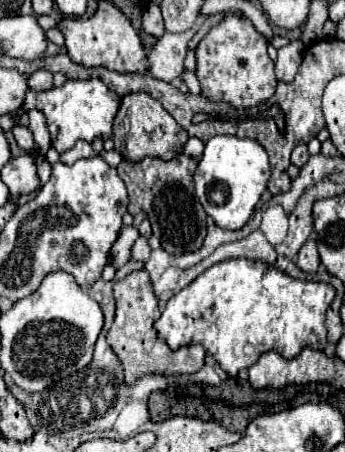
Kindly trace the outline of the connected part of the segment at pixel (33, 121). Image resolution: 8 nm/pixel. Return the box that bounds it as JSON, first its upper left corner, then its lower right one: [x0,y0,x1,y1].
[27,108,51,156]

